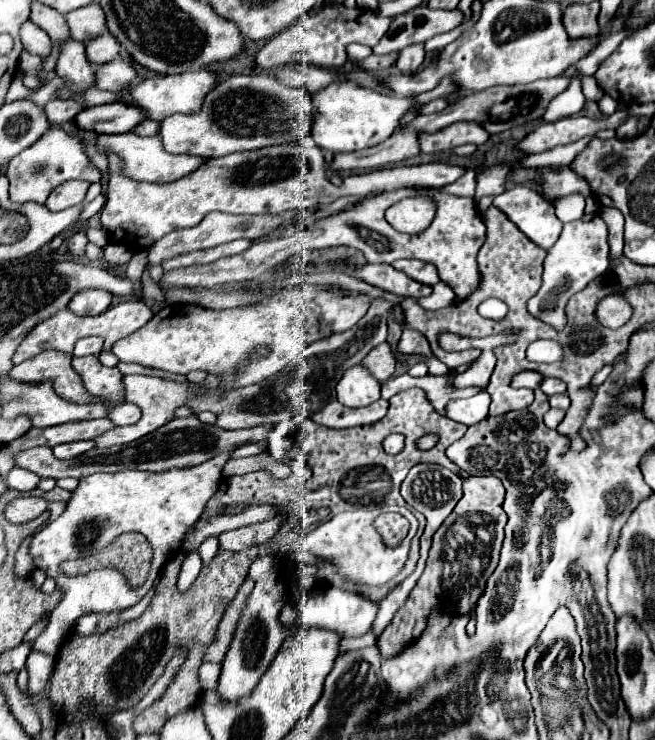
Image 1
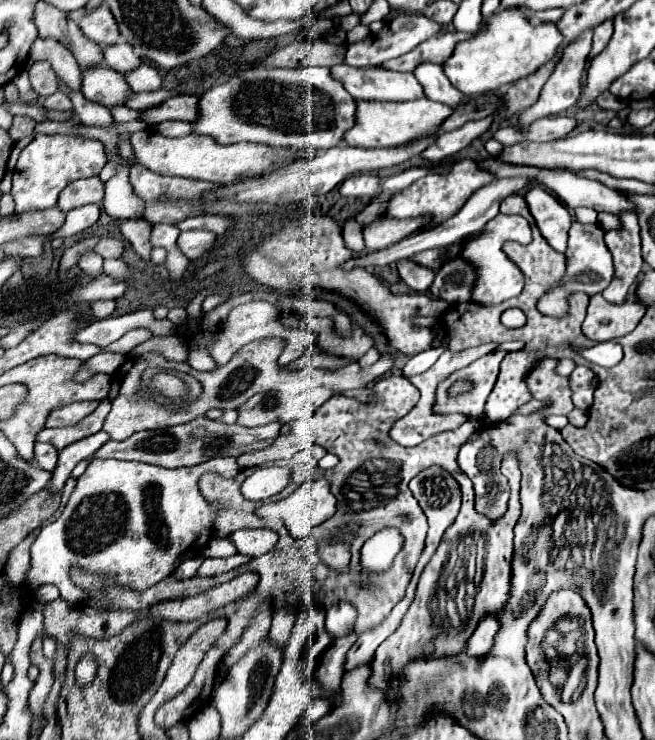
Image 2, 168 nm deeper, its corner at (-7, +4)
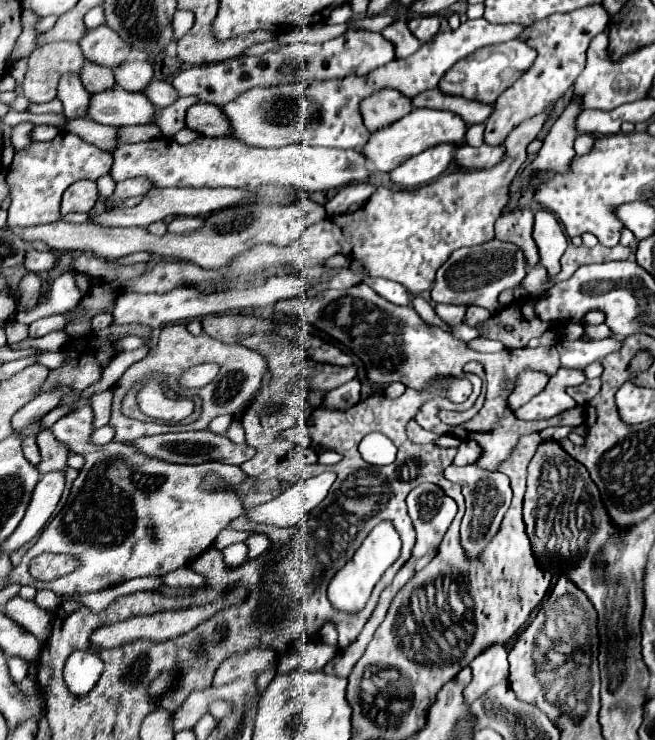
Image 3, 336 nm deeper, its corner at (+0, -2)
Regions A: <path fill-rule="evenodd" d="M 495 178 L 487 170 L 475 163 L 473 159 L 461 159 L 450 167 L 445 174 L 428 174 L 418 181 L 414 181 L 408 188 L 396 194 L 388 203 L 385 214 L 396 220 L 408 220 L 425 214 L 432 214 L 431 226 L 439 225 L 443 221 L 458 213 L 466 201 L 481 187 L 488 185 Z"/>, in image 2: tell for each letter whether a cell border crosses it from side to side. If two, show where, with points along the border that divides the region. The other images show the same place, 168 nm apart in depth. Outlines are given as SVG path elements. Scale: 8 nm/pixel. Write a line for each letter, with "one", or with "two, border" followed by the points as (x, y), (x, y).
A: one

